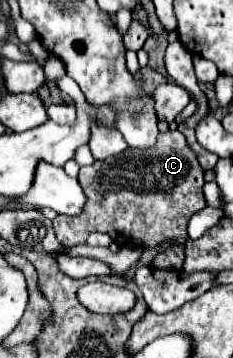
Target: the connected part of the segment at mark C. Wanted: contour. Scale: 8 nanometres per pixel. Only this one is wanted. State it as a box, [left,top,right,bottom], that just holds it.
[53,130,207,270]

